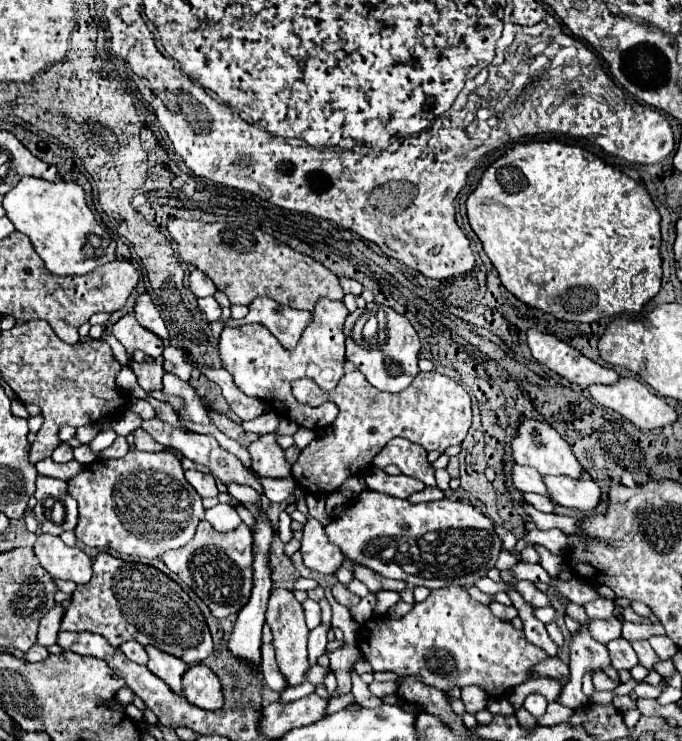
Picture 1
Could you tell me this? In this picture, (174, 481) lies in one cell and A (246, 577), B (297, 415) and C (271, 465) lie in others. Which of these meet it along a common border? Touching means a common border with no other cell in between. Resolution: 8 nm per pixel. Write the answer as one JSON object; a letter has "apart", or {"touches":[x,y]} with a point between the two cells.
{"A":{"touches":[183,544]},"B":"apart","C":"apart"}

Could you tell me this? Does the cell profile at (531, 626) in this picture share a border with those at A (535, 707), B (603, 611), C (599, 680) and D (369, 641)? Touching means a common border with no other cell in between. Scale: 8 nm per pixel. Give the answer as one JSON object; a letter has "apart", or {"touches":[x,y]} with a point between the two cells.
{"A":"apart","B":"apart","C":"apart","D":{"touches":[534,644]}}

